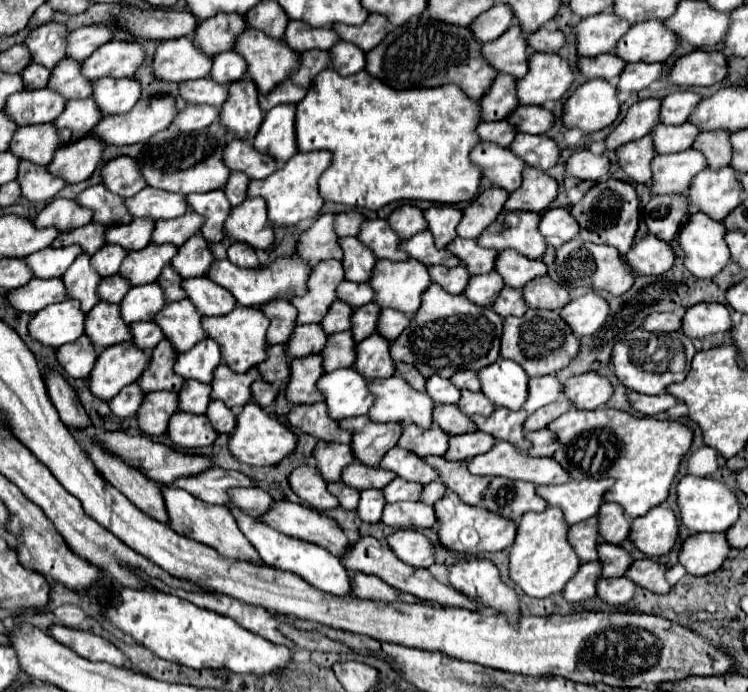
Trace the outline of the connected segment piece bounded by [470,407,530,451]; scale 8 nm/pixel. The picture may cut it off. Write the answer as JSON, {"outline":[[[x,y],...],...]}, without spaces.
{"outline":[[[496,409],[492,415],[482,417],[482,415],[470,415],[470,419],[476,423],[478,431],[492,435],[496,441],[508,441],[516,445],[520,451],[528,451],[530,443],[524,437],[522,425],[526,421],[528,413],[526,411],[510,411],[510,409]]]}

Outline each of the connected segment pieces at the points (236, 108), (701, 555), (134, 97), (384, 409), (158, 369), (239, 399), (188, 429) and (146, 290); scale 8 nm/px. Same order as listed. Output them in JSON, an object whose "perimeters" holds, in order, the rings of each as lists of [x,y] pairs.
{"perimeters":[[[[240,79],[230,83],[228,101],[220,107],[220,125],[228,129],[228,135],[234,135],[242,141],[252,141],[264,113],[258,105],[258,91],[250,79]]],[[[696,533],[690,535],[678,553],[678,561],[694,577],[708,575],[720,569],[722,561],[728,557],[730,545],[724,533]]],[[[96,79],[92,83],[92,99],[104,115],[122,115],[140,99],[140,83],[134,79]]],[[[400,375],[388,379],[376,379],[368,383],[372,393],[376,393],[376,405],[368,413],[370,421],[376,423],[414,423],[420,429],[430,429],[434,401],[428,393],[414,391]]],[[[162,339],[150,351],[150,363],[138,379],[140,389],[144,393],[150,393],[150,391],[174,391],[176,393],[182,387],[184,379],[172,371],[174,361],[176,361],[176,351],[172,349],[170,341]]],[[[224,363],[222,365],[218,365],[216,367],[216,373],[214,373],[214,379],[212,379],[212,399],[220,399],[220,401],[224,401],[226,403],[226,407],[230,407],[230,409],[234,409],[234,413],[238,413],[236,409],[242,409],[248,401],[250,401],[250,385],[256,381],[256,379],[260,379],[260,373],[258,373],[258,369],[256,367],[252,367],[252,369],[248,369],[246,373],[234,373],[234,371],[230,371]]],[[[178,411],[170,417],[166,435],[180,449],[198,449],[212,445],[218,433],[212,429],[206,415],[192,415]]],[[[158,283],[132,287],[124,295],[124,301],[120,301],[120,317],[124,317],[128,325],[136,321],[152,321],[164,303],[164,291]]]]}

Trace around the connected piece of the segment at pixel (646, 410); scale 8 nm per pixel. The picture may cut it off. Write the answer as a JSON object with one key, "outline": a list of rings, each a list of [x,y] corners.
{"outline":[[[628,393],[628,401],[630,405],[640,413],[640,415],[656,415],[662,413],[666,409],[670,409],[672,405],[676,405],[678,401],[668,395],[668,393],[660,393],[660,395],[642,395],[642,393]]]}

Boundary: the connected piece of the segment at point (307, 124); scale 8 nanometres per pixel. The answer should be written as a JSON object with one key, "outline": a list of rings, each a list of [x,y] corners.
{"outline":[[[324,69],[324,73],[318,73],[316,75],[316,81],[312,81],[306,97],[300,103],[296,103],[296,147],[302,153],[306,153],[306,151],[318,151],[318,149],[326,149],[326,151],[332,153],[332,163],[328,165],[326,173],[322,173],[320,179],[318,179],[318,193],[320,193],[320,197],[324,201],[340,203],[340,205],[346,205],[346,207],[352,207],[352,209],[362,209],[362,211],[378,211],[378,209],[382,209],[388,203],[404,201],[404,199],[406,201],[422,199],[422,201],[432,201],[432,203],[454,205],[454,203],[462,203],[462,201],[472,201],[478,195],[478,185],[480,185],[482,173],[468,159],[470,151],[480,141],[478,139],[478,133],[476,133],[476,125],[478,123],[480,123],[480,105],[474,99],[466,97],[462,93],[462,89],[456,87],[456,85],[442,85],[442,87],[428,87],[428,89],[404,89],[404,91],[398,91],[398,89],[392,89],[392,87],[380,83],[378,79],[374,79],[372,75],[368,75],[366,71],[354,73],[350,77],[342,77],[336,71]]]}

